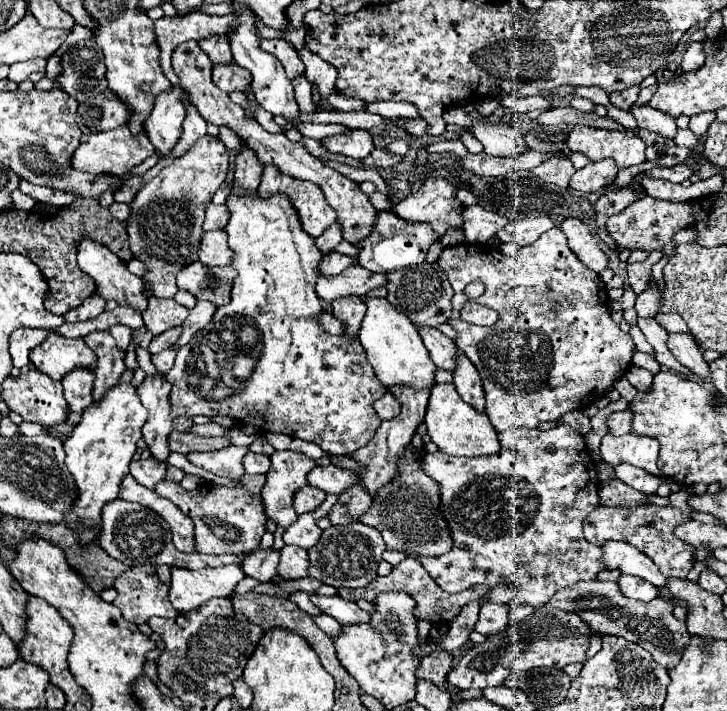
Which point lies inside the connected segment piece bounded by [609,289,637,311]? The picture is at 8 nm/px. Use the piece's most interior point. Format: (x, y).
(628, 299)

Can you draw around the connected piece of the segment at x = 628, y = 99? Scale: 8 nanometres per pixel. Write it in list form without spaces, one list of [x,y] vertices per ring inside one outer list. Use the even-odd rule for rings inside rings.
[[[634,85],[634,87],[628,87],[626,91],[612,93],[612,95],[610,95],[610,103],[612,103],[614,107],[618,107],[618,109],[626,109],[626,111],[628,111],[628,109],[636,103],[640,89],[642,89],[640,85]]]

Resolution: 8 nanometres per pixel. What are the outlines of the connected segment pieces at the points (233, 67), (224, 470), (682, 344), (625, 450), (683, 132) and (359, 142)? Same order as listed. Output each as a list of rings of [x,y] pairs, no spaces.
[[[236,61],[214,65],[212,81],[214,81],[216,87],[222,89],[224,93],[246,91],[246,87],[252,83],[252,81],[250,81],[250,73],[246,73],[246,69],[240,67]]]
[[[226,447],[220,451],[212,451],[212,453],[188,453],[188,459],[218,475],[218,477],[228,477],[232,481],[240,481],[244,477],[244,465],[242,459],[244,455],[250,451],[250,447]]]
[[[668,333],[668,349],[672,351],[672,355],[686,365],[690,371],[694,371],[700,379],[710,379],[708,375],[708,363],[704,361],[696,341],[692,339],[692,335],[688,333]]]
[[[606,433],[600,443],[600,455],[606,463],[630,463],[646,469],[652,475],[662,475],[657,467],[659,451],[660,444],[656,439],[636,433],[626,433],[622,437]]]
[[[678,129],[678,133],[676,133],[674,141],[676,141],[678,145],[682,145],[682,147],[692,149],[692,147],[696,145],[696,135],[694,135],[690,129]]]
[[[352,129],[346,135],[338,135],[338,137],[326,137],[326,139],[322,139],[322,143],[326,145],[328,151],[342,153],[342,155],[354,157],[354,159],[364,159],[374,151],[370,133],[362,131],[362,129]]]

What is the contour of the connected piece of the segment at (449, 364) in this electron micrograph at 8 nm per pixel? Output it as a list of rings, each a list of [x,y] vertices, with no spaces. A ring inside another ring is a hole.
[[[418,327],[418,333],[420,333],[420,337],[424,341],[424,347],[428,349],[432,361],[442,369],[452,371],[454,361],[458,357],[458,347],[454,345],[454,341],[448,339],[446,335],[442,335],[434,327]]]

